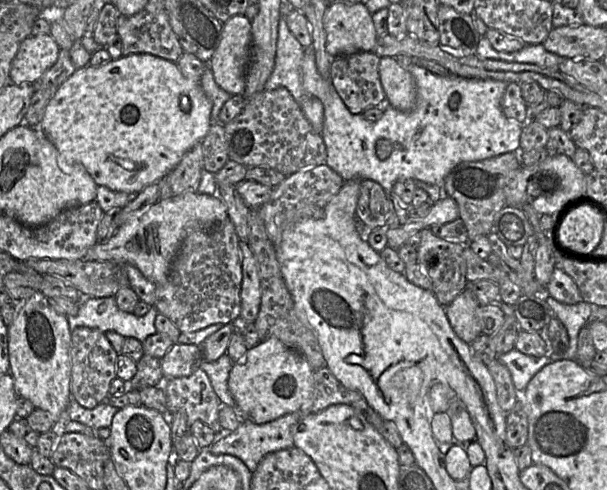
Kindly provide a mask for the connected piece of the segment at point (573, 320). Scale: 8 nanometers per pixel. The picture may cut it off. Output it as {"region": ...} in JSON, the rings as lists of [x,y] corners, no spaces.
{"region":[[[549,295],[546,296],[546,302],[552,310],[552,316],[555,316],[561,321],[569,335],[569,346],[567,350],[562,355],[554,355],[552,359],[575,360],[578,334],[580,329],[589,322],[591,304],[585,301],[580,301],[576,304],[565,304]]]}

